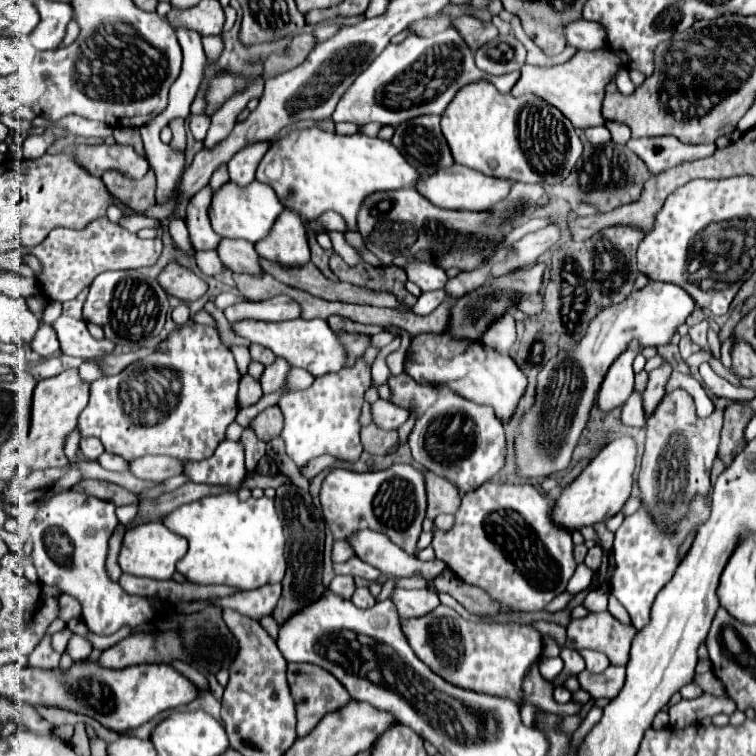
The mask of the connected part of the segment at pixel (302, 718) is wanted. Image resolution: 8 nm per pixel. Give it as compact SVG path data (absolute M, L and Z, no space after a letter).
M292 664L292 666L288 666L286 672L288 672L288 684L292 690L292 698L296 704L296 716L298 716L296 732L298 732L298 736L306 736L322 720L322 716L326 716L328 712L334 712L350 702L348 690L322 666Z

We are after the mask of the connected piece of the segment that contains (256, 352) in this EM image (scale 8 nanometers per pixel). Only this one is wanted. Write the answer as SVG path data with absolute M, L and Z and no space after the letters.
M250 346L250 354L252 354L252 360L260 362L262 366L270 366L274 364L274 354L270 354L270 350L262 348L262 346Z

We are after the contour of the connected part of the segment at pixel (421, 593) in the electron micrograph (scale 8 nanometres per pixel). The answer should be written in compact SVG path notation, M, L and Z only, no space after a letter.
M396 588L392 598L400 612L400 618L404 618L404 620L406 618L422 618L438 606L438 594L428 588L420 588L420 590Z

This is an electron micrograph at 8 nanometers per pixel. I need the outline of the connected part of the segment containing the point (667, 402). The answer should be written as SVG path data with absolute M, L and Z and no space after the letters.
M674 390L662 398L658 410L648 420L638 488L642 506L654 520L658 532L668 536L674 534L678 522L686 518L690 510L692 496L708 496L710 470L720 442L722 414L722 408L714 408L708 418L700 418L692 396L686 390Z

